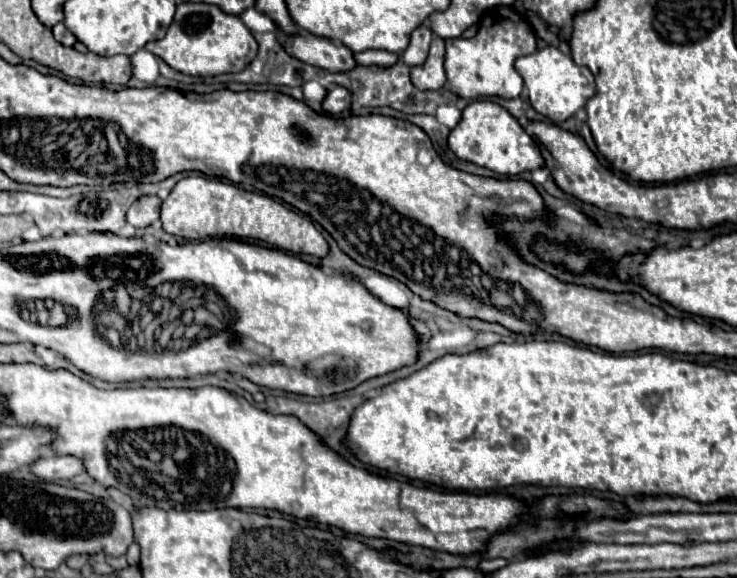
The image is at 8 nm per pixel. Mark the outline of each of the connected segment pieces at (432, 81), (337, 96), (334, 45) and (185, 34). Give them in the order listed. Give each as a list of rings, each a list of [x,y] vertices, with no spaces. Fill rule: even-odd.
[[[433,37],[427,61],[423,65],[417,65],[411,69],[413,85],[421,91],[441,89],[447,81],[443,61],[445,61],[445,43],[441,37]]]
[[[335,87],[327,93],[325,101],[323,101],[323,111],[331,113],[331,115],[339,115],[343,111],[347,111],[351,105],[351,93],[345,87]]]
[[[289,35],[287,39],[291,41],[291,45],[285,45],[287,53],[291,53],[293,57],[309,65],[321,67],[329,73],[347,73],[357,67],[353,59],[353,51],[347,49],[339,41],[331,41],[331,39],[323,39],[315,35],[307,35],[307,37]]]
[[[179,3],[167,35],[159,41],[147,43],[145,49],[153,51],[179,73],[193,77],[215,77],[243,71],[255,59],[257,41],[239,17],[223,13],[217,5]]]

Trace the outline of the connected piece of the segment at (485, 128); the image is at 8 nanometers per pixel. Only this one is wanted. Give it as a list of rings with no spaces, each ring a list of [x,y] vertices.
[[[475,101],[463,109],[459,125],[449,135],[449,149],[463,161],[487,167],[499,175],[519,175],[545,165],[539,145],[525,133],[519,121],[499,103]]]

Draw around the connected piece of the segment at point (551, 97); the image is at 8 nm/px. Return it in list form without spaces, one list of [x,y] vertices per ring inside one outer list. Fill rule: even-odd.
[[[543,47],[531,55],[519,57],[515,61],[515,69],[525,81],[533,109],[555,123],[573,117],[581,107],[585,107],[587,99],[595,95],[595,79],[591,71],[587,67],[579,67],[569,55],[561,53],[557,47]]]

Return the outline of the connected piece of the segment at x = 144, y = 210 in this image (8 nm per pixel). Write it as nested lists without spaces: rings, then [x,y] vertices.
[[[155,195],[139,197],[127,211],[127,223],[133,227],[147,227],[159,219],[161,199]]]

